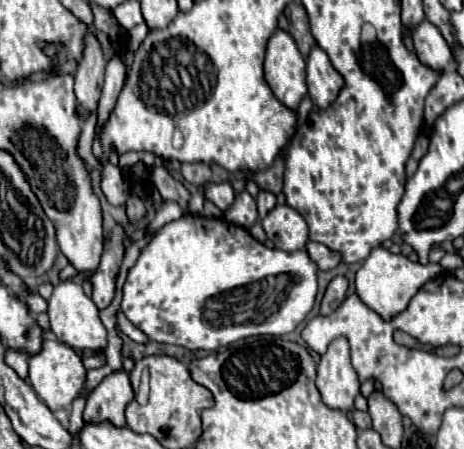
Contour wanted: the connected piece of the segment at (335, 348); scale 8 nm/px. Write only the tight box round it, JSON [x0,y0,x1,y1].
[316,338,360,412]

